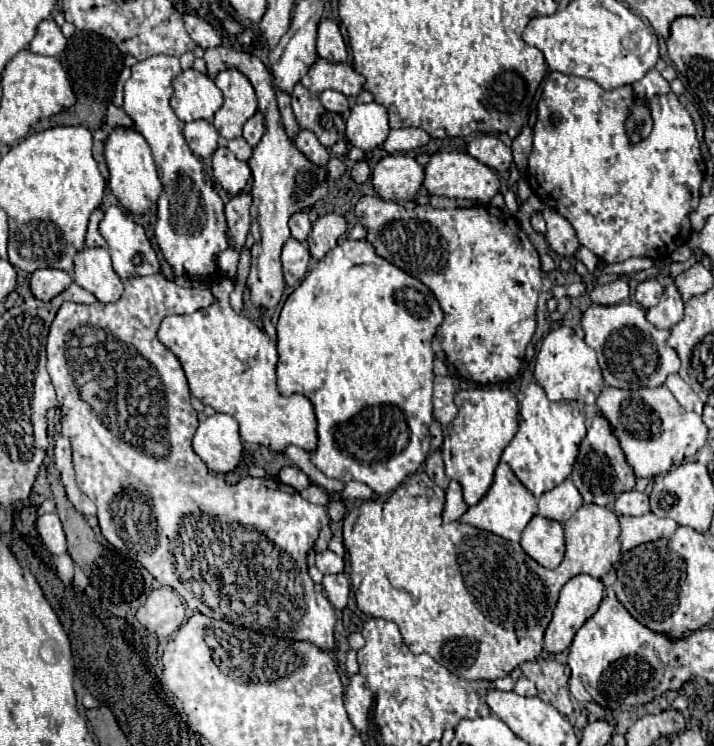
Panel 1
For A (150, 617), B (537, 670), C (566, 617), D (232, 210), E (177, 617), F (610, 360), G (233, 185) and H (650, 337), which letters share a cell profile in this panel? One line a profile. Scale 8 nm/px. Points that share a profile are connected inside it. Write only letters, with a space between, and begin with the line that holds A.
A E
B
C
D
F H
G

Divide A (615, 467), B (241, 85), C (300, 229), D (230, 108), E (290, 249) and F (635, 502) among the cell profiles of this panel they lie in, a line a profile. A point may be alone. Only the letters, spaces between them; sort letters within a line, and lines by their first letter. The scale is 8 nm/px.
A
B D
C
E
F

